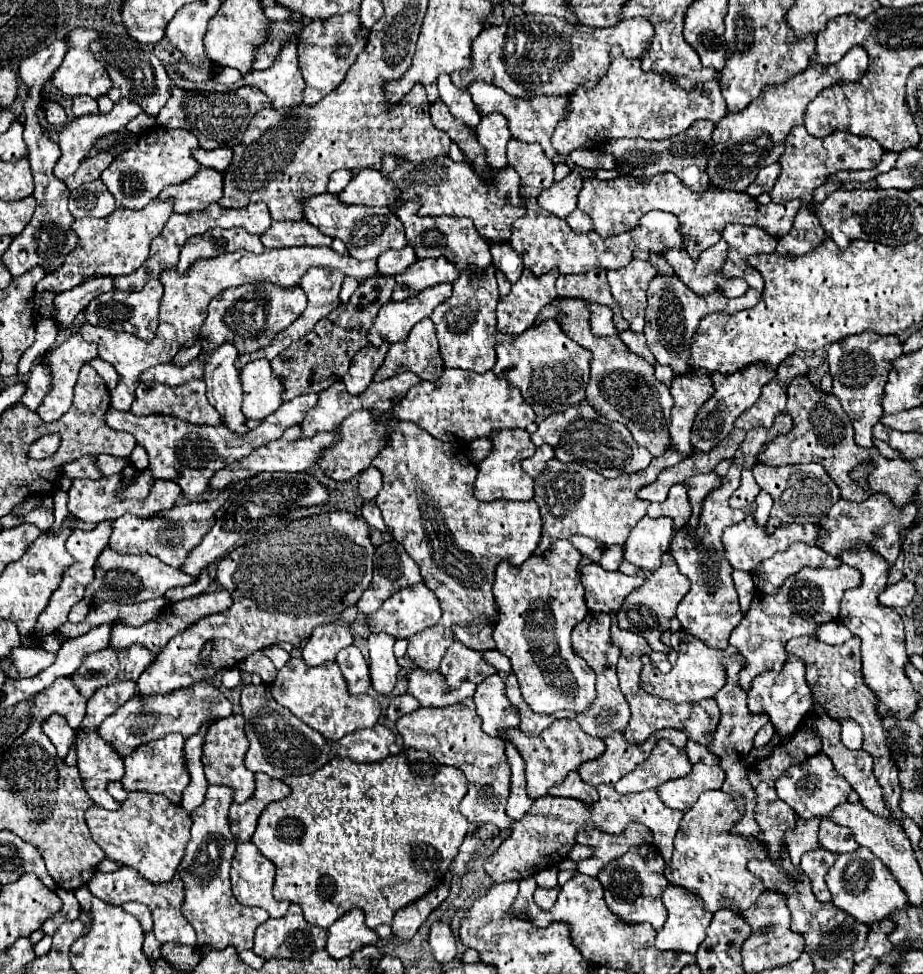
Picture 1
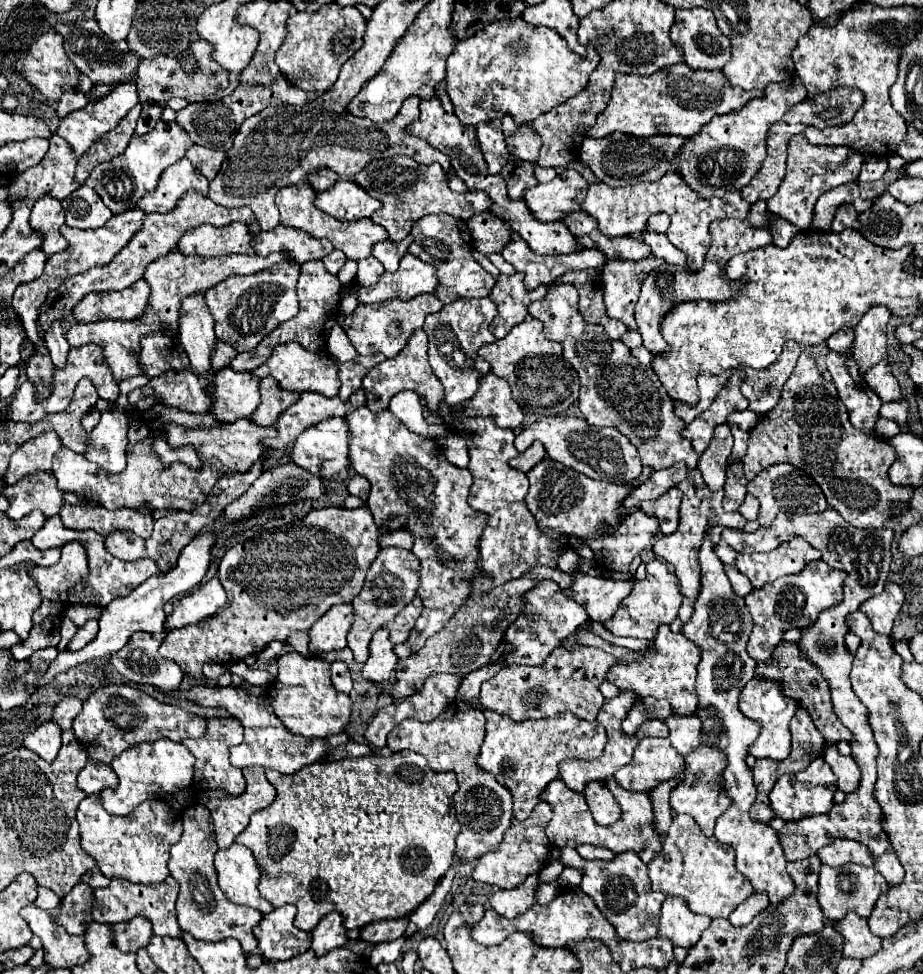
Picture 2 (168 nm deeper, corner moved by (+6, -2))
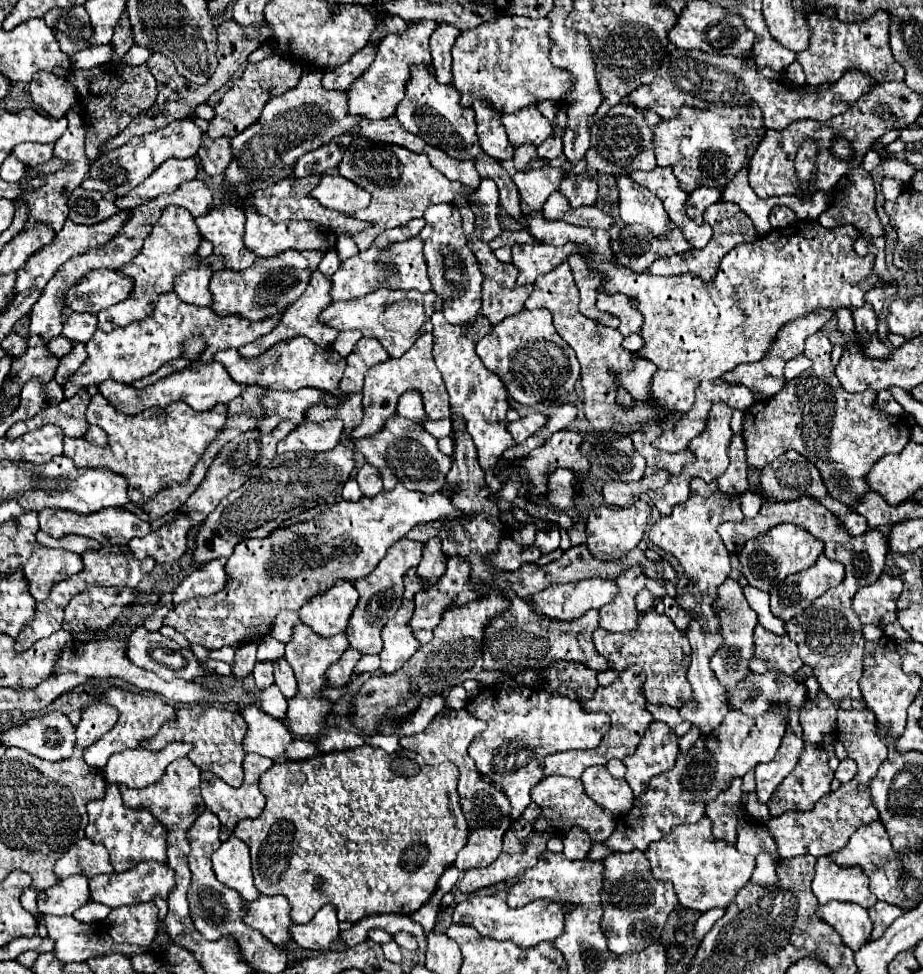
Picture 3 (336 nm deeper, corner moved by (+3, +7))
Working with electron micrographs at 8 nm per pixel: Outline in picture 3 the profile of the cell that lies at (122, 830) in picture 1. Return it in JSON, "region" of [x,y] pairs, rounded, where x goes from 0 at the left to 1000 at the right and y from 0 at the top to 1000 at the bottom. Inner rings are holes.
{"region":[[[125,805],[116,807],[114,819],[96,823],[94,834],[96,834],[96,846],[92,852],[94,860],[103,867],[112,867],[118,873],[125,895],[135,895],[155,883],[179,885],[181,854],[177,852],[177,848],[172,848],[170,840],[166,840],[161,832],[138,832],[133,828],[133,821],[129,819],[129,809]]]}

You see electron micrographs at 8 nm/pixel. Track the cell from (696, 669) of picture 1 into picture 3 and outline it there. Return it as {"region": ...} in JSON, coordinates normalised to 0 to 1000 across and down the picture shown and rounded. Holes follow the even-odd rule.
{"region":[[[714,628],[697,630],[690,637],[690,645],[686,649],[679,649],[679,651],[662,651],[658,647],[647,645],[642,649],[642,659],[645,659],[647,669],[662,680],[664,688],[673,690],[673,688],[677,688],[681,684],[688,684],[688,682],[697,686],[697,690],[701,694],[701,698],[699,698],[699,715],[701,715],[703,721],[738,727],[740,721],[744,721],[744,717],[749,717],[749,704],[744,704],[744,684],[749,680],[749,663],[746,663],[746,657],[742,655],[742,651],[736,649],[720,630],[714,630]]]}

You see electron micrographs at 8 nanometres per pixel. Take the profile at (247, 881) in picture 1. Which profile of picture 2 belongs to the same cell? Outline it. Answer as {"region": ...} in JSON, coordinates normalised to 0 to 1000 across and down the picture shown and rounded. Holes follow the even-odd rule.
{"region":[[[254,866],[247,872],[238,872],[232,888],[236,896],[236,909],[251,927],[269,929],[284,937],[297,935],[297,929],[290,927],[280,915],[282,890],[269,870]]]}

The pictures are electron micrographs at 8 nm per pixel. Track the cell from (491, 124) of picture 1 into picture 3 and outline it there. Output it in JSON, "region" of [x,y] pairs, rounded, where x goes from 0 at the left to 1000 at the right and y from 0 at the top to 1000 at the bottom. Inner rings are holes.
{"region":[[[515,103],[512,113],[515,113],[515,123],[517,123],[517,140],[519,140],[519,146],[525,158],[530,158],[536,164],[556,162],[558,152],[549,144],[541,113],[536,113],[525,103]]]}

